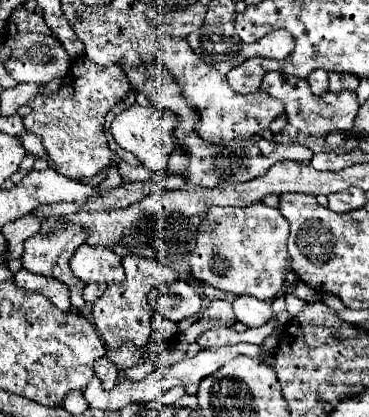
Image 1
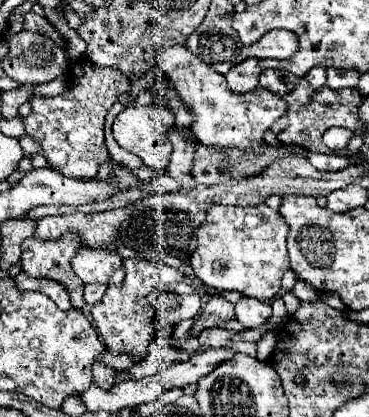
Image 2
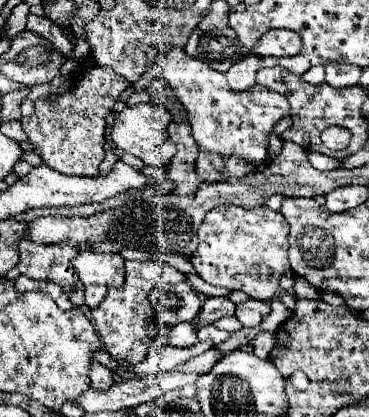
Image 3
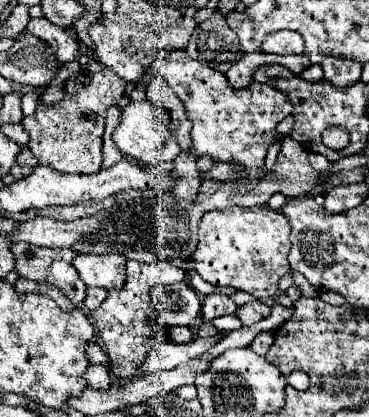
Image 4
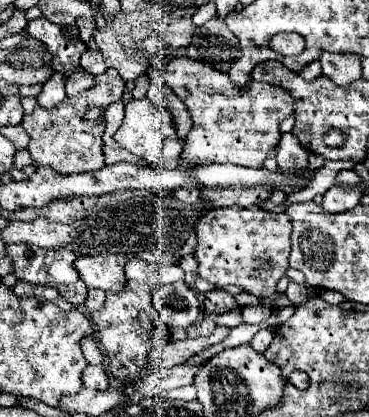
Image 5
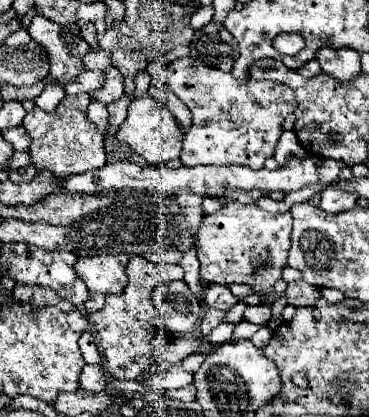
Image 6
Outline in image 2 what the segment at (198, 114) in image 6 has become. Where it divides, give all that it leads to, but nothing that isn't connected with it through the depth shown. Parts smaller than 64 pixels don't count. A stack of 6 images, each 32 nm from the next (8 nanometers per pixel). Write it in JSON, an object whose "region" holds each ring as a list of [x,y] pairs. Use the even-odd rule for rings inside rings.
{"region":[[[164,40],[161,47],[155,51],[156,66],[146,73],[145,78],[131,83],[129,101],[145,90],[153,82],[153,73],[158,70],[166,70],[172,84],[178,90],[178,96],[184,100],[184,104],[194,114],[192,134],[204,144],[204,146],[216,146],[216,148],[230,148],[236,146],[244,152],[256,152],[260,154],[260,144],[264,142],[264,132],[270,130],[272,122],[276,122],[280,116],[286,114],[286,104],[278,96],[272,96],[272,92],[264,92],[264,88],[256,88],[256,92],[248,92],[240,96],[238,92],[232,92],[228,88],[228,82],[222,74],[212,70],[206,62],[202,62],[198,56],[194,56],[186,44],[178,44],[174,40]]]}

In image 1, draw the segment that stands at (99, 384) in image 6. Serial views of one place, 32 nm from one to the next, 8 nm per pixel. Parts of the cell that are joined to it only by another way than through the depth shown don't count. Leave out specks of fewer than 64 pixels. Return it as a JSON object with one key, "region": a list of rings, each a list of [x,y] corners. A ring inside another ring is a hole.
{"region":[[[102,356],[102,358],[96,360],[96,364],[94,364],[94,372],[100,376],[102,388],[104,388],[104,390],[112,390],[112,386],[116,384],[116,376],[118,376],[116,364],[112,364],[106,356]]]}

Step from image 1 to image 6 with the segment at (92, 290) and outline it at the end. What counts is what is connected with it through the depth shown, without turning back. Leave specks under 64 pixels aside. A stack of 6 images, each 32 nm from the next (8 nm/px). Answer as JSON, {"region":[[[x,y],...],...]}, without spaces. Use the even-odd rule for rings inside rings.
{"region":[[[90,292],[90,298],[88,298],[86,304],[84,304],[86,312],[96,312],[96,310],[100,310],[102,306],[104,306],[104,294],[100,294],[100,292]]]}

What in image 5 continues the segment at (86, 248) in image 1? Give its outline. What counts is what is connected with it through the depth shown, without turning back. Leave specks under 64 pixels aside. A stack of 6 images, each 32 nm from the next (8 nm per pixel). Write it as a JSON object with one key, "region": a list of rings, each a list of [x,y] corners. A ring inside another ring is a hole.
{"region":[[[100,254],[100,256],[78,256],[74,268],[88,288],[100,288],[106,292],[120,292],[126,284],[124,264],[126,254]]]}

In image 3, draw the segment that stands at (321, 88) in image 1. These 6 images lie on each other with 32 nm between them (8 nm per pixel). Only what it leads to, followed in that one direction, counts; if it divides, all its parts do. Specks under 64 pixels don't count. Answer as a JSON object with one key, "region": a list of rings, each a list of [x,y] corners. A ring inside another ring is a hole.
{"region":[[[324,66],[310,68],[302,78],[304,78],[306,82],[310,82],[312,86],[320,86],[320,84],[324,84]]]}

